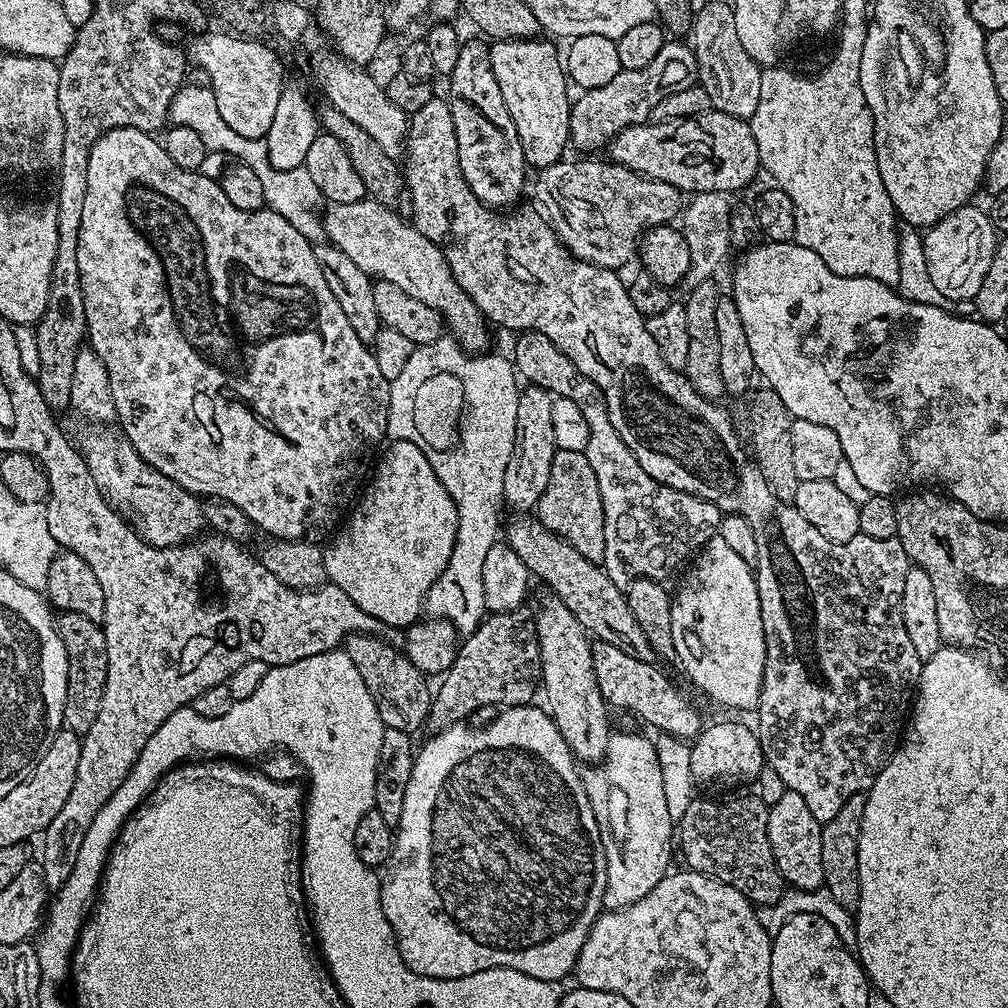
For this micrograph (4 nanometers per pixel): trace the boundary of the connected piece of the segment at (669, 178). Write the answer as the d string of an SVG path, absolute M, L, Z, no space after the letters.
M715 110L673 124L632 124L609 142L606 156L612 163L626 166L646 178L670 182L670 186L683 194L736 194L762 172L751 123Z

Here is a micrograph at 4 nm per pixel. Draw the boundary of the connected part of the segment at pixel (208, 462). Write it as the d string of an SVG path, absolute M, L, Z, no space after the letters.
M115 128L102 134L102 138L98 138L98 142L94 142L86 166L86 194L82 202L82 226L78 230L78 274L84 291L84 309L88 327L86 340L92 351L98 354L98 358L102 358L102 366L106 366L106 374L110 378L110 394L114 394L119 431L131 442L134 450L138 450L141 458L150 466L154 466L154 470L166 474L166 478L178 482L178 486L182 486L197 498L234 502L234 506L238 506L238 510L242 510L242 514L246 514L250 523L259 531L261 528L262 531L269 532L267 534L269 537L277 540L302 540L311 537L313 535L311 532L317 532L320 536L326 535L328 531L331 533L341 523L349 505L357 499L358 489L365 483L366 477L373 467L374 457L381 445L385 443L392 385L389 380L382 378L382 370L378 370L375 351L358 339L353 327L350 326L349 319L342 314L342 309L338 306L338 299L334 298L333 291L326 284L323 268L319 266L318 259L315 258L314 245L304 238L286 218L282 218L280 214L267 206L259 208L257 212L238 210L238 206L234 206L234 202L230 202L230 198L226 198L226 194L217 181L211 180L210 177L204 177L197 170L187 172L156 139L157 137L153 133L143 132L137 128Z

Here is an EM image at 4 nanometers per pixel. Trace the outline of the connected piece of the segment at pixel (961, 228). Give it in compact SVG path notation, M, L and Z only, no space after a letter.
M965 206L954 210L954 214L943 216L937 224L932 225L923 233L924 249L926 250L926 267L930 270L930 278L934 282L934 287L941 294L946 294L949 302L956 300L966 300L972 302L981 289L982 280L986 277L986 272L990 269L991 259L994 258L996 245L998 243L998 233L992 224L992 217L987 211L980 208Z

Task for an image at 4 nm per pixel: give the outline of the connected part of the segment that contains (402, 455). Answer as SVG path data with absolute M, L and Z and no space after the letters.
M398 440L389 443L379 453L374 471L351 512L347 517L348 525L346 520L335 533L336 541L324 548L325 577L339 591L350 594L359 608L376 619L377 625L389 624L402 630L409 624L417 623L424 612L424 599L430 586L434 586L450 562L458 534L458 510L450 494L446 494L446 486L442 486L438 474L434 474L434 466L430 466L426 454L422 454L414 442Z

